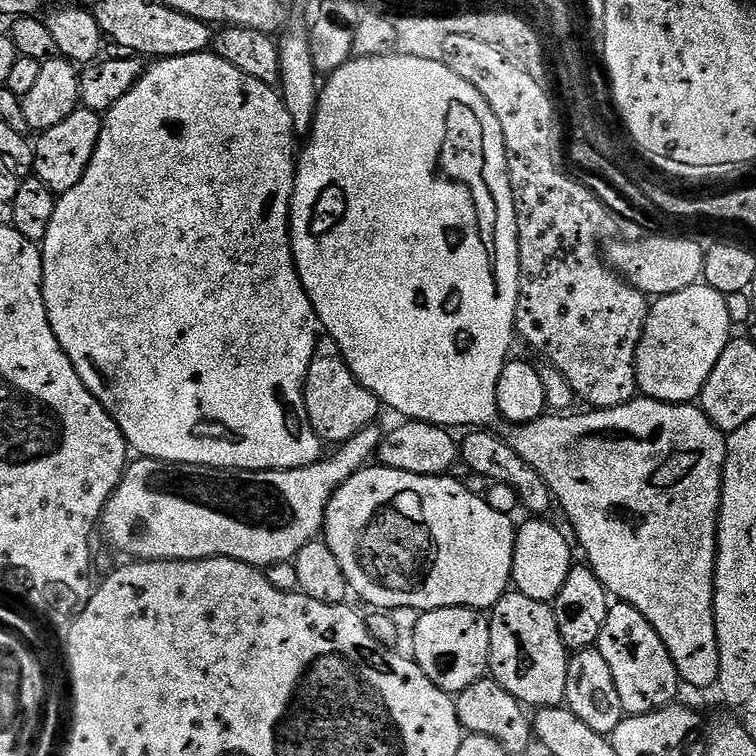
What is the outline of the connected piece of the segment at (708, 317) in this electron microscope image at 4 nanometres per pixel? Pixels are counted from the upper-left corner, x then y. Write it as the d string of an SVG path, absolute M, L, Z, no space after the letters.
M698 283L686 290L659 297L649 307L644 333L636 351L636 387L647 399L667 404L690 404L704 391L706 382L722 358L728 341L733 339L734 325L727 310L727 298L706 283Z

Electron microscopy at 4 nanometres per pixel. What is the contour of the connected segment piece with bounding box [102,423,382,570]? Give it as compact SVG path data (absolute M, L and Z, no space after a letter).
M368 424L354 438L339 445L332 457L310 466L284 468L280 472L238 472L223 468L200 468L196 464L168 464L164 460L136 458L124 471L120 485L108 499L102 517L104 536L133 561L212 560L221 556L266 570L271 564L295 561L298 550L317 539L324 530L324 515L334 493L380 451L381 425Z

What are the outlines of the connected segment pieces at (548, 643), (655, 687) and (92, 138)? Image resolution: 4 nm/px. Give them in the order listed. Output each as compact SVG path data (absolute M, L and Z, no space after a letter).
M515 590L505 592L504 596L490 609L490 665L491 679L497 680L515 700L533 709L559 708L564 704L566 694L566 670L570 659L570 649L562 642L562 634L558 634L558 622L554 618L551 603L534 598L526 598L526 594Z
M616 602L609 607L598 647L610 665L610 674L614 674L614 686L618 686L618 698L622 698L627 715L656 712L677 699L676 691L682 688L678 670L654 626L650 626L634 606Z
M81 106L75 108L66 118L62 118L58 126L50 126L50 130L39 133L34 140L34 175L46 182L51 192L57 194L78 186L78 182L82 182L82 174L86 174L86 166L90 166L90 158L94 158L103 125L101 113Z

